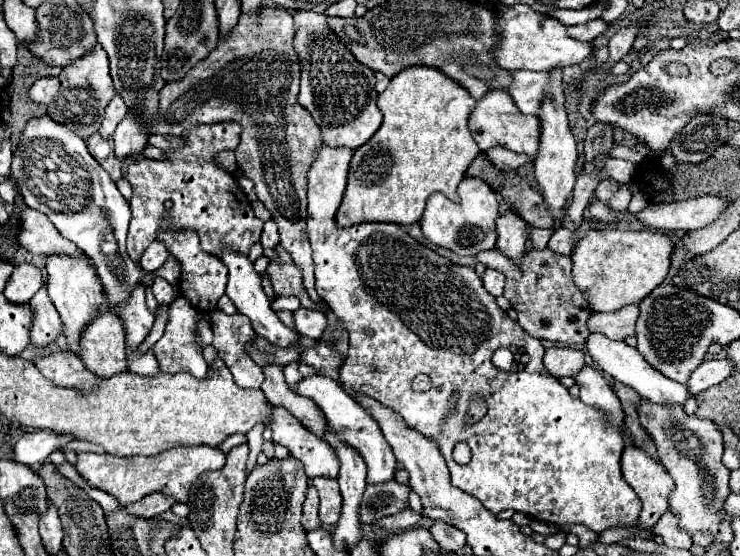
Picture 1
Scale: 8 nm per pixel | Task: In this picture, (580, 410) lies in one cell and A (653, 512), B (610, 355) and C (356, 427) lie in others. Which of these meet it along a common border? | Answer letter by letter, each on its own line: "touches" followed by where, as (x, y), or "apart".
A: touches (630, 485)
B: apart
C: touches (344, 390)

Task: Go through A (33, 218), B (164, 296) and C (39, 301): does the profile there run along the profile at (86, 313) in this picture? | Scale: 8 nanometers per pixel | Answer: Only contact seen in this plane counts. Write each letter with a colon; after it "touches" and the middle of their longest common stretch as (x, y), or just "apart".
A: touches (67, 253)
B: apart
C: touches (54, 307)

